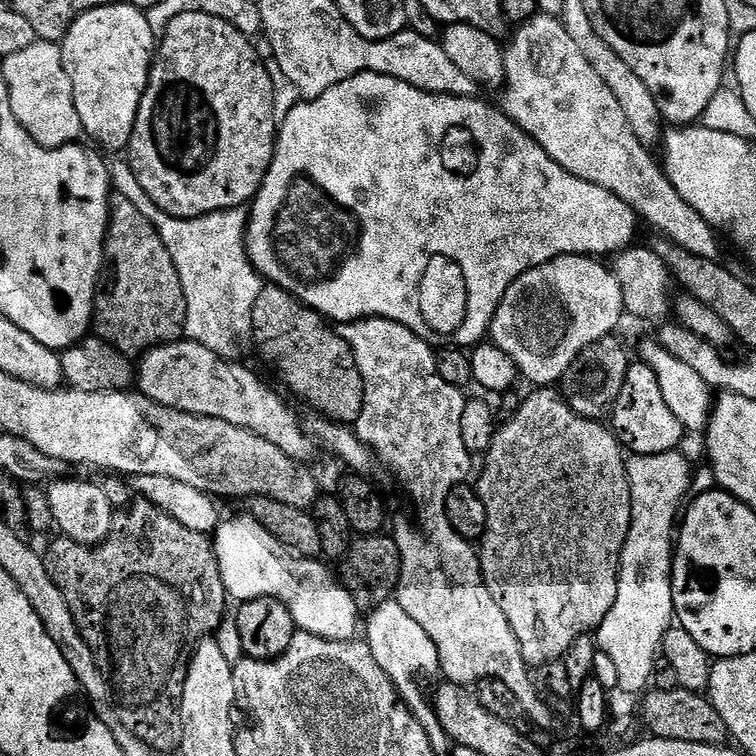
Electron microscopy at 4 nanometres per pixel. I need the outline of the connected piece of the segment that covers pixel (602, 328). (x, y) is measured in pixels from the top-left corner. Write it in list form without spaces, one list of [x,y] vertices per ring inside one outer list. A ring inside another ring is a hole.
[[[559,256],[519,276],[506,290],[494,314],[490,329],[491,343],[506,350],[506,354],[510,354],[510,358],[517,362],[528,360],[531,356],[544,356],[548,352],[549,378],[552,382],[563,380],[586,346],[613,335],[620,319],[625,319],[622,286],[618,286],[615,271],[604,264],[607,263],[591,256]]]

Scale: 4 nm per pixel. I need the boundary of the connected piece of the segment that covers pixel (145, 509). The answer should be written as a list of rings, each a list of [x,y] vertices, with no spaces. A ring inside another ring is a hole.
[[[141,499],[119,517],[118,527],[108,539],[95,547],[67,538],[59,539],[43,553],[44,564],[54,586],[62,590],[74,614],[74,622],[94,654],[94,662],[98,662],[108,680],[111,700],[116,705],[118,718],[122,718],[122,726],[126,726],[134,738],[142,738],[146,746],[161,754],[179,753],[184,737],[180,703],[188,661],[194,645],[211,637],[223,622],[226,617],[224,603],[230,600],[224,591],[213,541],[205,533],[174,522],[170,514],[158,510],[149,500]]]

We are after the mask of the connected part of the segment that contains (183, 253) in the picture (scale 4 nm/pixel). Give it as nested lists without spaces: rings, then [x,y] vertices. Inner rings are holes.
[[[135,186],[129,187],[126,195],[138,210],[154,227],[160,231],[162,242],[166,250],[174,258],[174,266],[178,276],[182,278],[182,290],[186,298],[186,326],[184,336],[189,340],[206,346],[206,350],[214,350],[214,354],[224,357],[225,360],[236,360],[239,352],[244,348],[246,341],[252,334],[252,311],[254,302],[258,302],[258,294],[262,287],[262,277],[248,259],[246,247],[246,233],[248,231],[247,207],[227,208],[224,212],[211,212],[208,216],[197,216],[194,220],[180,220],[176,216],[166,214],[146,194],[146,190]]]

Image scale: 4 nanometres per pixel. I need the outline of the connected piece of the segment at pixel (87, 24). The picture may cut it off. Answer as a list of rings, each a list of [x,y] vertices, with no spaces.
[[[126,2],[95,8],[72,23],[62,47],[66,74],[70,74],[70,86],[74,86],[74,106],[78,106],[78,118],[82,118],[83,135],[89,136],[93,145],[101,144],[96,146],[105,153],[123,153],[134,134],[138,106],[158,47],[158,37],[150,30],[147,15]]]

